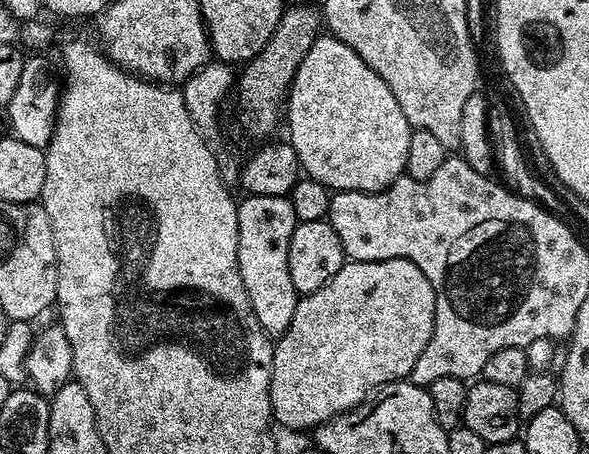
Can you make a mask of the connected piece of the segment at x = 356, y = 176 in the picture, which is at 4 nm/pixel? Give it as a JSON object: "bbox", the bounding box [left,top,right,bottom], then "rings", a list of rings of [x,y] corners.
{"bbox":[287,36,411,194],"rings":[[[319,36],[311,44],[307,56],[299,64],[287,95],[289,134],[287,140],[299,156],[302,171],[319,180],[331,192],[354,190],[374,194],[387,188],[396,178],[405,174],[407,148],[411,145],[411,132],[399,100],[391,96],[391,88],[343,40],[332,36]]]}

